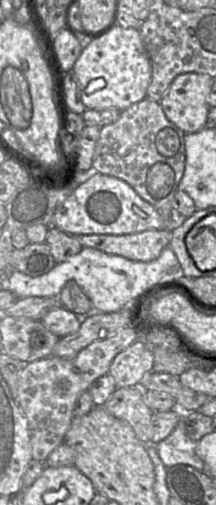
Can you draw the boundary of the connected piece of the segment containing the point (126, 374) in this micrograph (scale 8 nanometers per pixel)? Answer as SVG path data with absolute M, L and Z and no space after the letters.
M138 339L113 359L108 374L114 378L117 388L139 387L141 379L153 371L153 363L148 343Z

